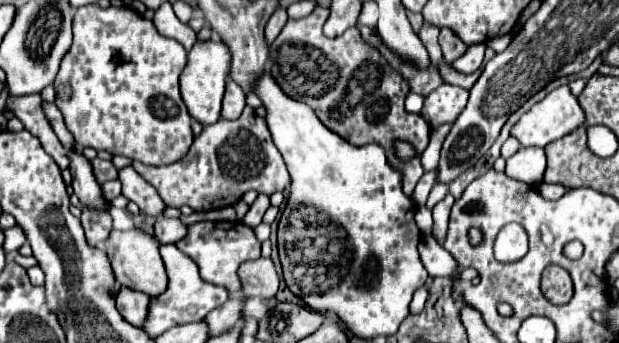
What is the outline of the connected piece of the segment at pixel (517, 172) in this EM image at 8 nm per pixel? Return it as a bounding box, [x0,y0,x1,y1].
[506,148,546,186]

